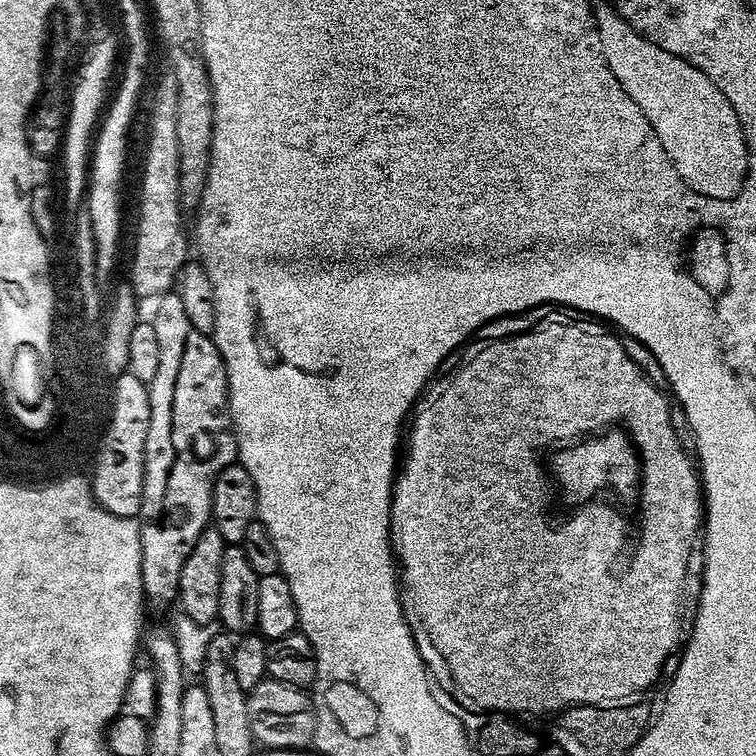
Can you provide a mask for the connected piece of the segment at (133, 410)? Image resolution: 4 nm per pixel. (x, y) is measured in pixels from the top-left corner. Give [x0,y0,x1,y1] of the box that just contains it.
[90,374,150,517]

